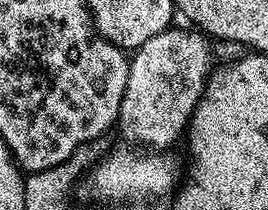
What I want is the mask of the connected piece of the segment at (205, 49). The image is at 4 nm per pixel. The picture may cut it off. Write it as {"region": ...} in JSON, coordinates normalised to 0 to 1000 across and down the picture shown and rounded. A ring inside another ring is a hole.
{"region":[[[668,124],[623,133],[489,252],[470,429],[433,567],[466,690],[526,714],[627,714],[668,648],[675,662],[690,643],[701,571],[799,319],[780,176],[731,143],[701,148],[716,152],[683,152]]]}

